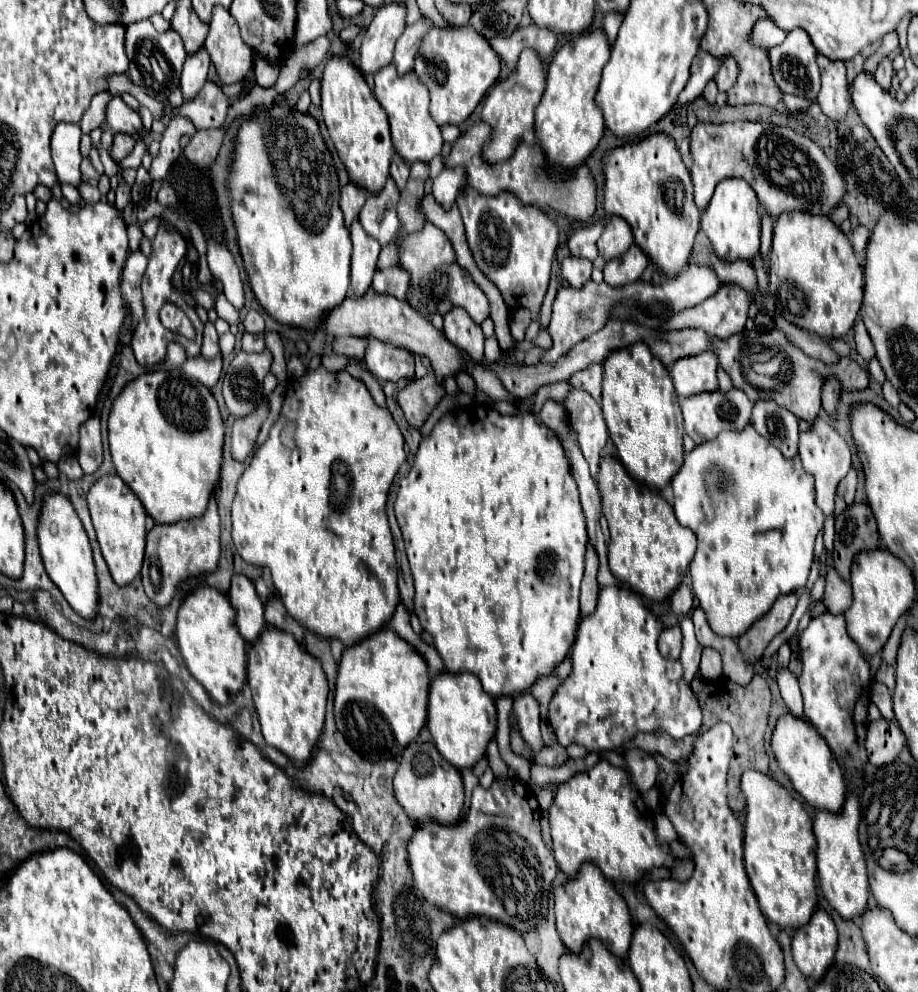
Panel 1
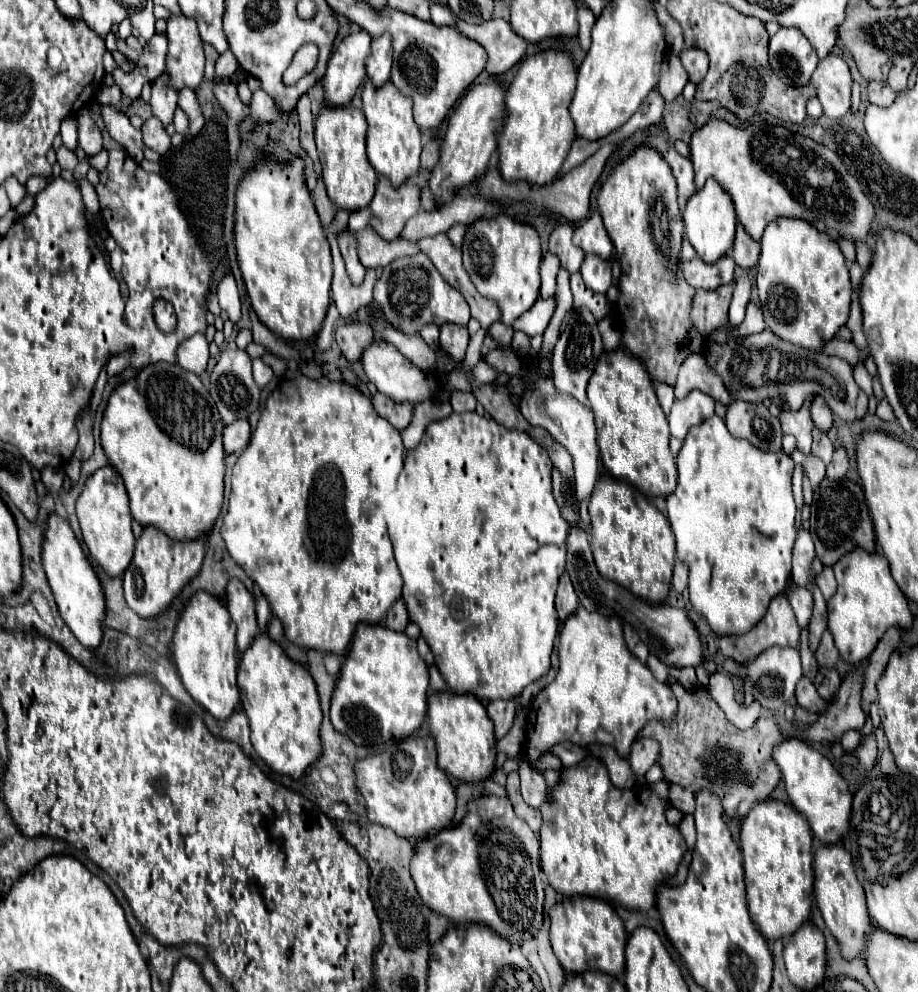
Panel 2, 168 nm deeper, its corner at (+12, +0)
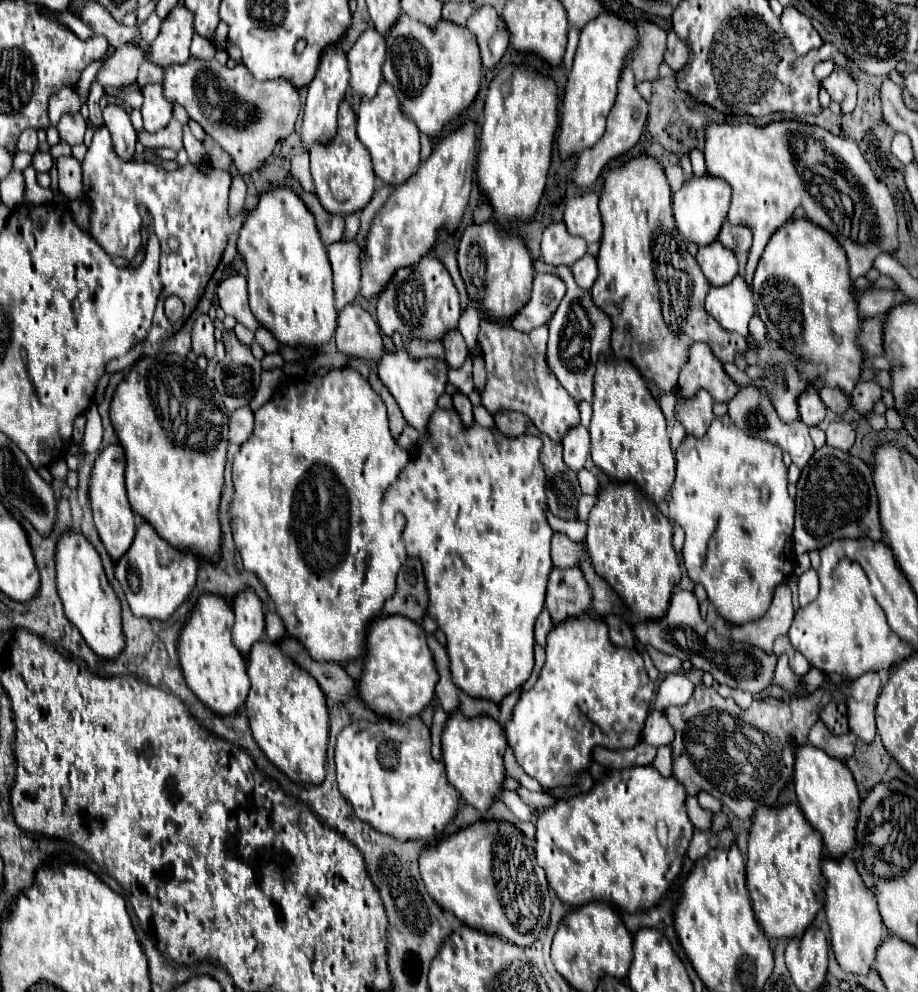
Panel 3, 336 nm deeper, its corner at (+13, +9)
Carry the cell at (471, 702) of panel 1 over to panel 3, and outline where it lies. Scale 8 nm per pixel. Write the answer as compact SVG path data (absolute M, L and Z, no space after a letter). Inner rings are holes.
M460 714L448 718L442 734L442 760L446 764L448 782L472 808L480 812L488 810L502 790L502 782L506 778L506 746L508 740L504 728L492 718L460 718Z

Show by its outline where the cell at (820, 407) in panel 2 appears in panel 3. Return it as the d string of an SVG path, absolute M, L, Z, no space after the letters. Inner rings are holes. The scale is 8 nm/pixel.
M808 386L800 396L798 396L798 414L800 420L806 426L818 426L824 420L826 414L826 406L818 396L818 390Z

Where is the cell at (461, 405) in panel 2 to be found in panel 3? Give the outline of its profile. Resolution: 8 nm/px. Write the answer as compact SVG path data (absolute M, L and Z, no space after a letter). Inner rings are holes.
M456 394L454 396L454 408L456 408L460 420L464 422L464 426L472 426L472 422L474 422L474 418L472 418L472 404L470 404L470 400L464 394Z

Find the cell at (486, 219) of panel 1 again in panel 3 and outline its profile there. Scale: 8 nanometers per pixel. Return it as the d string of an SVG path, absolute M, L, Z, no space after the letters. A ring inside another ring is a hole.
M494 222L472 224L464 230L458 242L458 268L466 284L470 306L480 314L480 318L494 322L508 322L520 308L528 302L532 288L532 258L524 242L514 236L498 230Z

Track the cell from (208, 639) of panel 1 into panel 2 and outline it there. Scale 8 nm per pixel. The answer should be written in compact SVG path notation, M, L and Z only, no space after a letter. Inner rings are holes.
M197 591L187 601L173 633L173 659L189 695L215 719L227 719L235 711L239 703L235 627L217 597Z

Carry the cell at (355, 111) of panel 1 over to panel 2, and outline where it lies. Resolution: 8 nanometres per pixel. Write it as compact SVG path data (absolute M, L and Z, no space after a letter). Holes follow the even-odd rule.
M321 103L319 115L315 119L315 143L319 151L319 161L323 167L323 181L329 193L329 199L345 209L355 211L357 207L367 207L373 199L377 185L377 171L369 163L365 155L365 139L367 139L367 123L361 109L347 107L329 107Z

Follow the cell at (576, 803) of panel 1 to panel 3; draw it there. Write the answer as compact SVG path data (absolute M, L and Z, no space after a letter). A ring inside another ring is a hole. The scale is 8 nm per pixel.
M652 766L626 768L624 776L610 772L592 788L592 794L574 796L570 802L558 800L536 820L536 858L546 870L550 888L570 908L580 908L592 900L614 904L612 908L630 914L656 906L680 874L694 832L684 802L684 786L674 776L664 778Z

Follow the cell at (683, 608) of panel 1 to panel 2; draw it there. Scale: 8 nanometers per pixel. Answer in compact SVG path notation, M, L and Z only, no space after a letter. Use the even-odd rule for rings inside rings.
M675 563L675 571L673 571L673 589L677 595L681 595L687 587L687 567L683 563Z

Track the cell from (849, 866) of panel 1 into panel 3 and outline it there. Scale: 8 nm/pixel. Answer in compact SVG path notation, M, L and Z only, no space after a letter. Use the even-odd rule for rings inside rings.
M826 858L822 862L822 872L828 880L826 890L824 890L826 892L824 910L826 910L826 918L828 918L828 926L830 926L834 956L844 972L866 976L874 966L876 948L884 940L884 924L878 914L874 892L864 886L864 882L862 882L854 862L850 862L850 858L842 858L842 860Z

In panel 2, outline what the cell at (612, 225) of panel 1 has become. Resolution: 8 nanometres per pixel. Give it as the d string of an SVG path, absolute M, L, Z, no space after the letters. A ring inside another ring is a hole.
M595 211L591 215L591 219L583 221L573 235L573 243L577 247L581 247L587 255L599 255L603 259L609 259L613 255L613 243L603 227L603 219L599 215L599 211Z

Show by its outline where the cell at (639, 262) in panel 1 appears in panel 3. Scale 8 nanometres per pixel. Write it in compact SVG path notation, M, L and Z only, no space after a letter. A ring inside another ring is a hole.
M586 254L584 258L580 258L578 262L574 262L570 266L572 270L572 276L576 280L576 284L584 290L590 290L592 288L592 282L596 280L596 274L598 274L598 266L596 266L596 258Z

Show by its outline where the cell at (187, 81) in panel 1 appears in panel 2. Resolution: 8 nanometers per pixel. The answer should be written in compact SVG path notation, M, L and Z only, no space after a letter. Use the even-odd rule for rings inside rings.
M161 77L153 83L153 91L151 91L151 109L153 115L157 119L163 121L163 125L169 125L173 121L175 109L177 109L177 101L179 101L179 91L173 89L169 85L167 77Z

